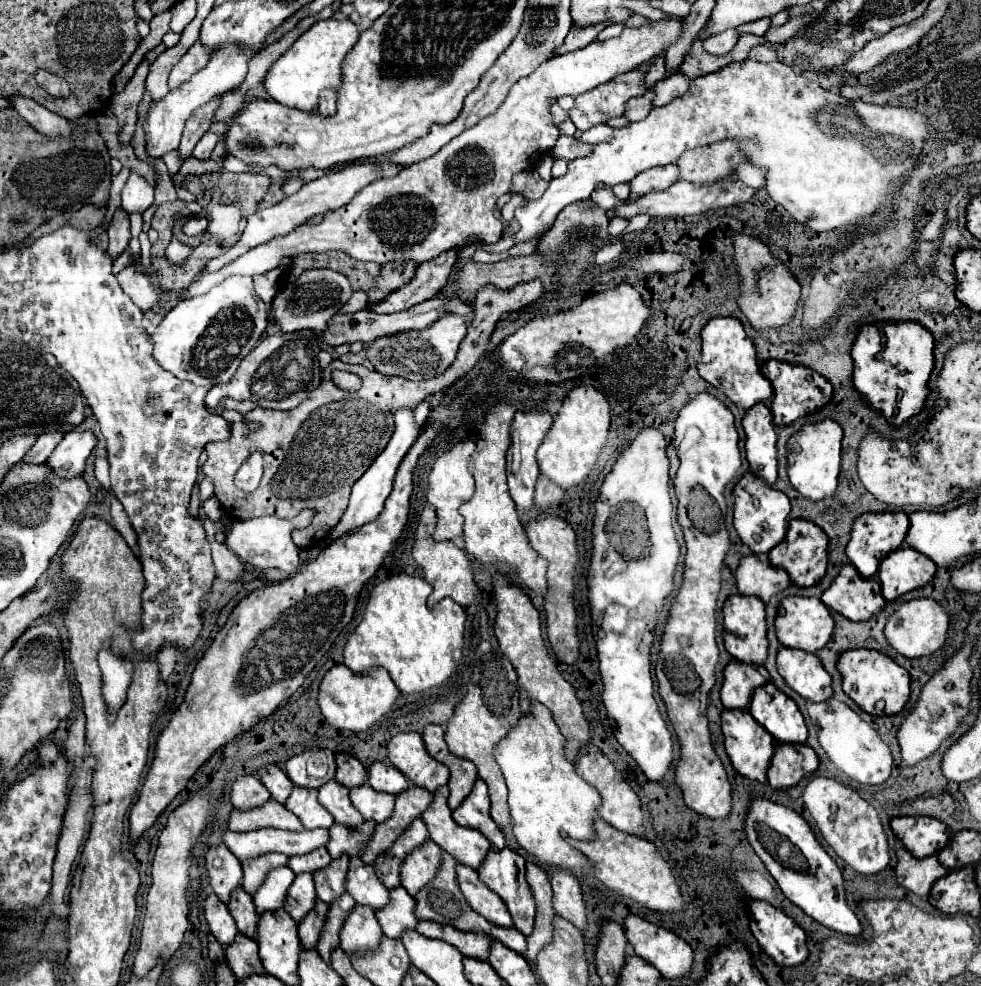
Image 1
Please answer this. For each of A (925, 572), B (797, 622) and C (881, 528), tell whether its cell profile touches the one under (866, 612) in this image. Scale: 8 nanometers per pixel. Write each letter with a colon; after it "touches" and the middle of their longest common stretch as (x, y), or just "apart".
A: touches (880, 588)
B: touches (825, 605)
C: touches (858, 572)

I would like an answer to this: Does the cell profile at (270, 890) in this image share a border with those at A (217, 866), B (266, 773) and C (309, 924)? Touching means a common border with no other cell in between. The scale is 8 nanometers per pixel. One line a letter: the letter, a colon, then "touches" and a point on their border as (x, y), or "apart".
A: apart
B: apart
C: apart

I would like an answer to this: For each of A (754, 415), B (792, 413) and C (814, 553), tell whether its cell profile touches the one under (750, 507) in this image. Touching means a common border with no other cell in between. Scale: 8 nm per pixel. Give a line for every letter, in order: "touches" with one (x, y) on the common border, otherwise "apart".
A: touches (760, 478)
B: apart
C: touches (782, 539)

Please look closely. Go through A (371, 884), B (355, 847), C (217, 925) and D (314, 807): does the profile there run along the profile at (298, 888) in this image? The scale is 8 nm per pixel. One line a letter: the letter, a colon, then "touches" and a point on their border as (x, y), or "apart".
A: apart
B: apart
C: apart
D: apart

